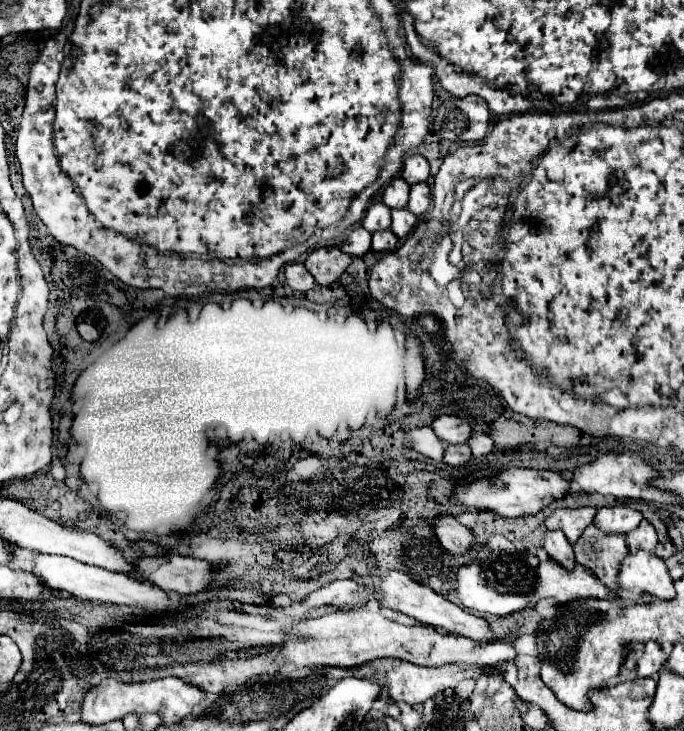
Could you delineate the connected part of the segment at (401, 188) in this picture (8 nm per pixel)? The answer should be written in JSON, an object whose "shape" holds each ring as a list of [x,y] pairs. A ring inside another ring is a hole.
{"shape":[[[396,176],[392,180],[392,184],[384,190],[382,202],[386,206],[390,206],[390,210],[394,210],[394,208],[406,208],[406,204],[408,204],[408,192],[410,192],[410,186],[404,182],[402,176]]]}

